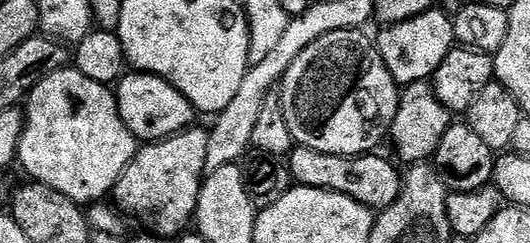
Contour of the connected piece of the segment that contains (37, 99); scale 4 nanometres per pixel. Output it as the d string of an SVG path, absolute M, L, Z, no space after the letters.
M61 69L46 76L29 93L23 108L24 129L20 135L19 166L24 166L29 180L58 189L75 203L91 205L113 194L121 173L136 156L138 140L126 129L120 116L116 92L109 84L90 81L75 69Z

